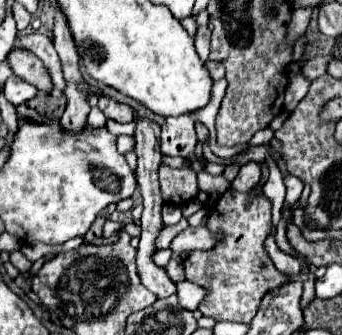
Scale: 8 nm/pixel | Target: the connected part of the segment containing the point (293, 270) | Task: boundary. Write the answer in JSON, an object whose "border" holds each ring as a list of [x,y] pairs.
{"border":[[[268,236],[268,240],[266,240],[266,252],[268,252],[275,267],[281,271],[282,274],[288,276],[288,280],[284,282],[284,286],[298,279],[301,269],[299,260],[280,250],[274,236]]]}

